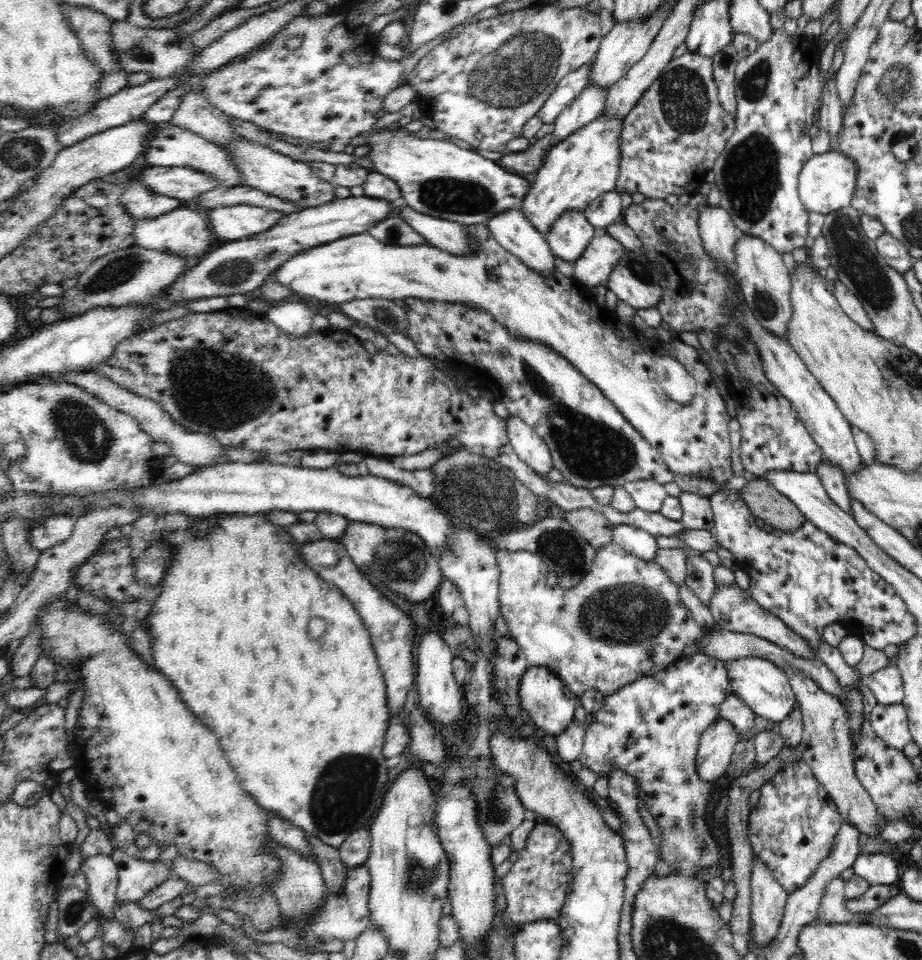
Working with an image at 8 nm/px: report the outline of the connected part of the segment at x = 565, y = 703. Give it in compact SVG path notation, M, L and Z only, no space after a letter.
M532 666L525 670L520 682L520 703L528 718L534 720L538 729L550 736L563 734L575 722L574 710L579 698L570 692L567 686L545 666Z

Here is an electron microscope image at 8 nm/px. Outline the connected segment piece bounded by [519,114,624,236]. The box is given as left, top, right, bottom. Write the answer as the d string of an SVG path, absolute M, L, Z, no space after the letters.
M600 114L592 122L584 123L546 153L542 168L535 174L534 184L522 198L519 207L534 223L536 230L546 236L551 222L566 209L585 210L585 206L606 191L616 189L620 174L620 136L624 122L619 116Z

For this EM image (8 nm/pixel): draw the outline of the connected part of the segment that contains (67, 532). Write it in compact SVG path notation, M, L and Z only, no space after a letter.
M64 515L51 517L42 525L31 527L29 541L39 551L56 546L64 542L71 534L75 526L75 520Z

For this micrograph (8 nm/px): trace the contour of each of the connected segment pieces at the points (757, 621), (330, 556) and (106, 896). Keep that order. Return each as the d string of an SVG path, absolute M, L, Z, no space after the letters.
M728 584L728 586L722 586L722 588L716 586L712 596L710 596L708 605L719 630L754 634L788 649L796 655L804 655L808 659L816 657L805 646L803 638L794 634L777 616L760 606L760 603L738 584Z
M325 538L320 542L300 544L298 551L323 580L330 582L333 586L338 586L342 594L346 594L346 598L356 607L358 615L368 629L376 658L378 658L377 662L384 674L386 708L389 714L381 753L385 758L398 756L410 742L409 730L400 716L415 680L412 651L410 651L414 636L412 621L369 582L368 577L356 566L342 543Z
M93 854L84 857L80 869L88 883L88 899L96 906L100 919L114 919L117 884L119 881L118 867L111 855Z

